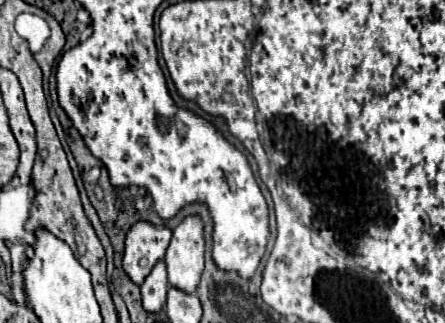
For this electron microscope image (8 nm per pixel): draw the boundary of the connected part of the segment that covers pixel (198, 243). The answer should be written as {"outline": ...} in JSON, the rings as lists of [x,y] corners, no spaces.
{"outline":[[[200,216],[184,218],[174,230],[164,262],[170,286],[184,294],[192,294],[198,288],[204,270],[204,230]]]}

